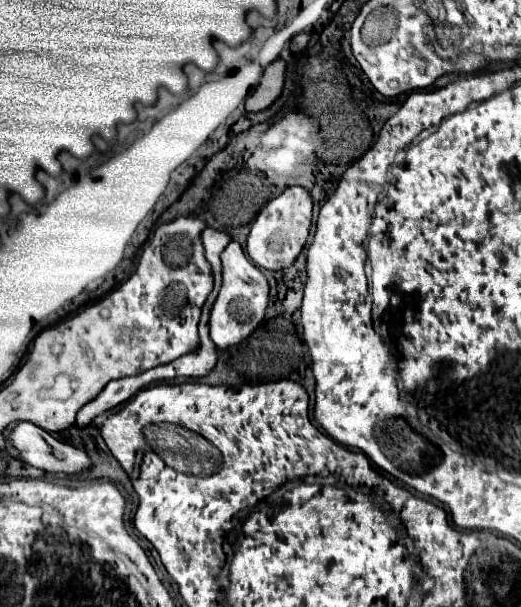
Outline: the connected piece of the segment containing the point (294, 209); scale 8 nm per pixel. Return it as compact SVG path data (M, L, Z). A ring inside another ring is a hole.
M294 185L288 187L282 195L272 199L256 217L254 227L248 235L248 245L246 251L252 257L252 261L268 271L280 271L286 269L294 263L302 247L306 245L310 225L312 225L312 195L306 187Z

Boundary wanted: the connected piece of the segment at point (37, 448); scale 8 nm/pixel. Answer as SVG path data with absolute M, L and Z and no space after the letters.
M18 423L10 433L10 439L20 451L24 463L42 471L80 475L92 469L92 461L84 451L62 443L32 423Z

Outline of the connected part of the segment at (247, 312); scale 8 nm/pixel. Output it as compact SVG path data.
M232 241L224 249L222 267L224 267L222 271L224 281L210 313L210 337L218 345L218 349L226 351L234 345L240 345L244 339L248 339L256 331L256 327L262 323L266 315L266 307L268 307L270 287L264 273L246 257L246 253L236 241Z

